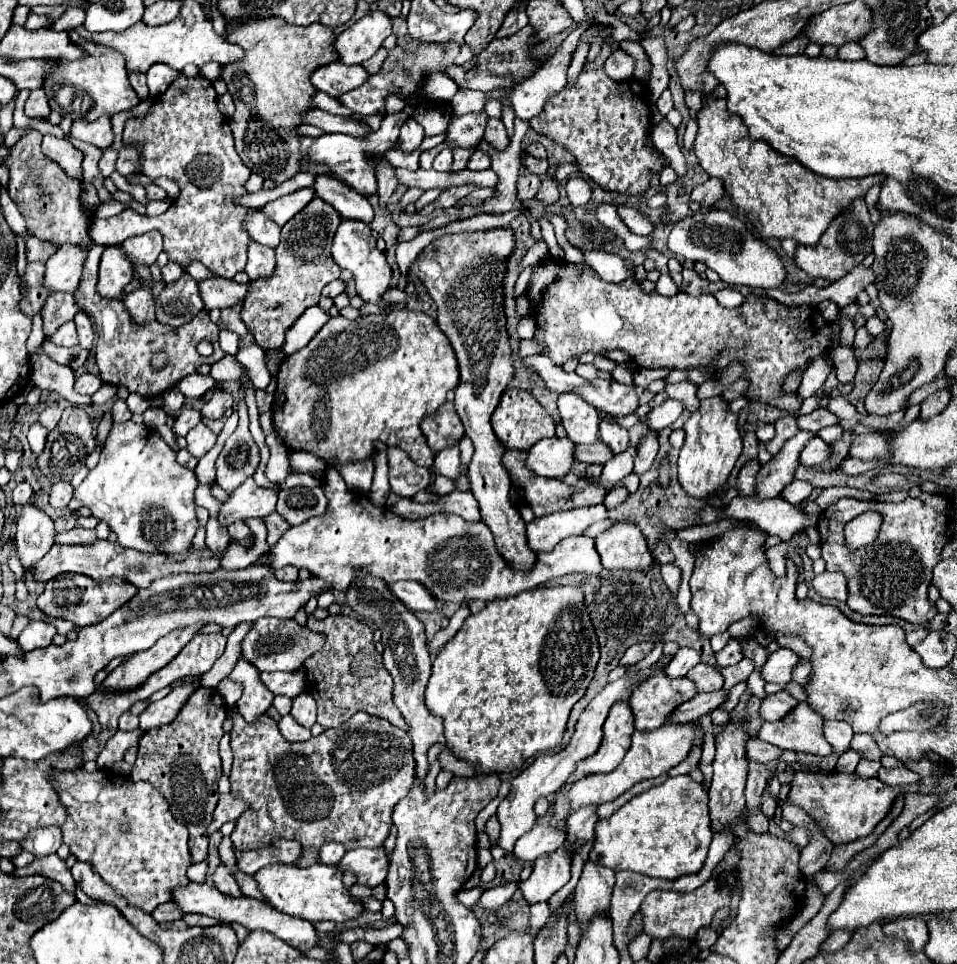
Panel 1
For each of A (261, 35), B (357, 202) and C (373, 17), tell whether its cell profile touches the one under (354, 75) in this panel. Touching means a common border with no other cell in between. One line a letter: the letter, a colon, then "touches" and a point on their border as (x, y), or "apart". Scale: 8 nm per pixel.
A: touches (318, 68)
B: apart
C: touches (349, 64)

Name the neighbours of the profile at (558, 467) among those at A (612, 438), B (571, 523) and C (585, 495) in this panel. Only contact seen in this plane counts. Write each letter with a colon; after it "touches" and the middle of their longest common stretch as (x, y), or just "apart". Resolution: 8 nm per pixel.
A: apart
B: apart
C: touches (534, 472)

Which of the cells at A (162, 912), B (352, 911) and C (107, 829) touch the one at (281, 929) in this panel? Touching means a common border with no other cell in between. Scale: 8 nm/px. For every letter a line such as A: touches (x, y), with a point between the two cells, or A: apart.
A: touches (177, 906)
B: touches (289, 914)
C: touches (175, 887)

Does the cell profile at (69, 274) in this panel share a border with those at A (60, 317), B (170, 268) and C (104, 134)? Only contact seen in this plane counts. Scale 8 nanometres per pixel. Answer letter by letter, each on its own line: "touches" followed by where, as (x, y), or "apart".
A: touches (63, 291)
B: apart
C: apart

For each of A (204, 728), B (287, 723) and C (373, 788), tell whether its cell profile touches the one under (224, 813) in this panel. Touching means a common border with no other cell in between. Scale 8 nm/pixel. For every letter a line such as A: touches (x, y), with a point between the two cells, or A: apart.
A: touches (212, 816)
B: apart
C: touches (242, 799)

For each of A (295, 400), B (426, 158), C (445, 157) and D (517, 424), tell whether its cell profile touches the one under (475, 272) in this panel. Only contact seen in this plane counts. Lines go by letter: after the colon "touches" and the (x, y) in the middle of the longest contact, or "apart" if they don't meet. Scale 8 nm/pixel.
A: touches (452, 347)
B: apart
C: apart
D: touches (491, 417)

